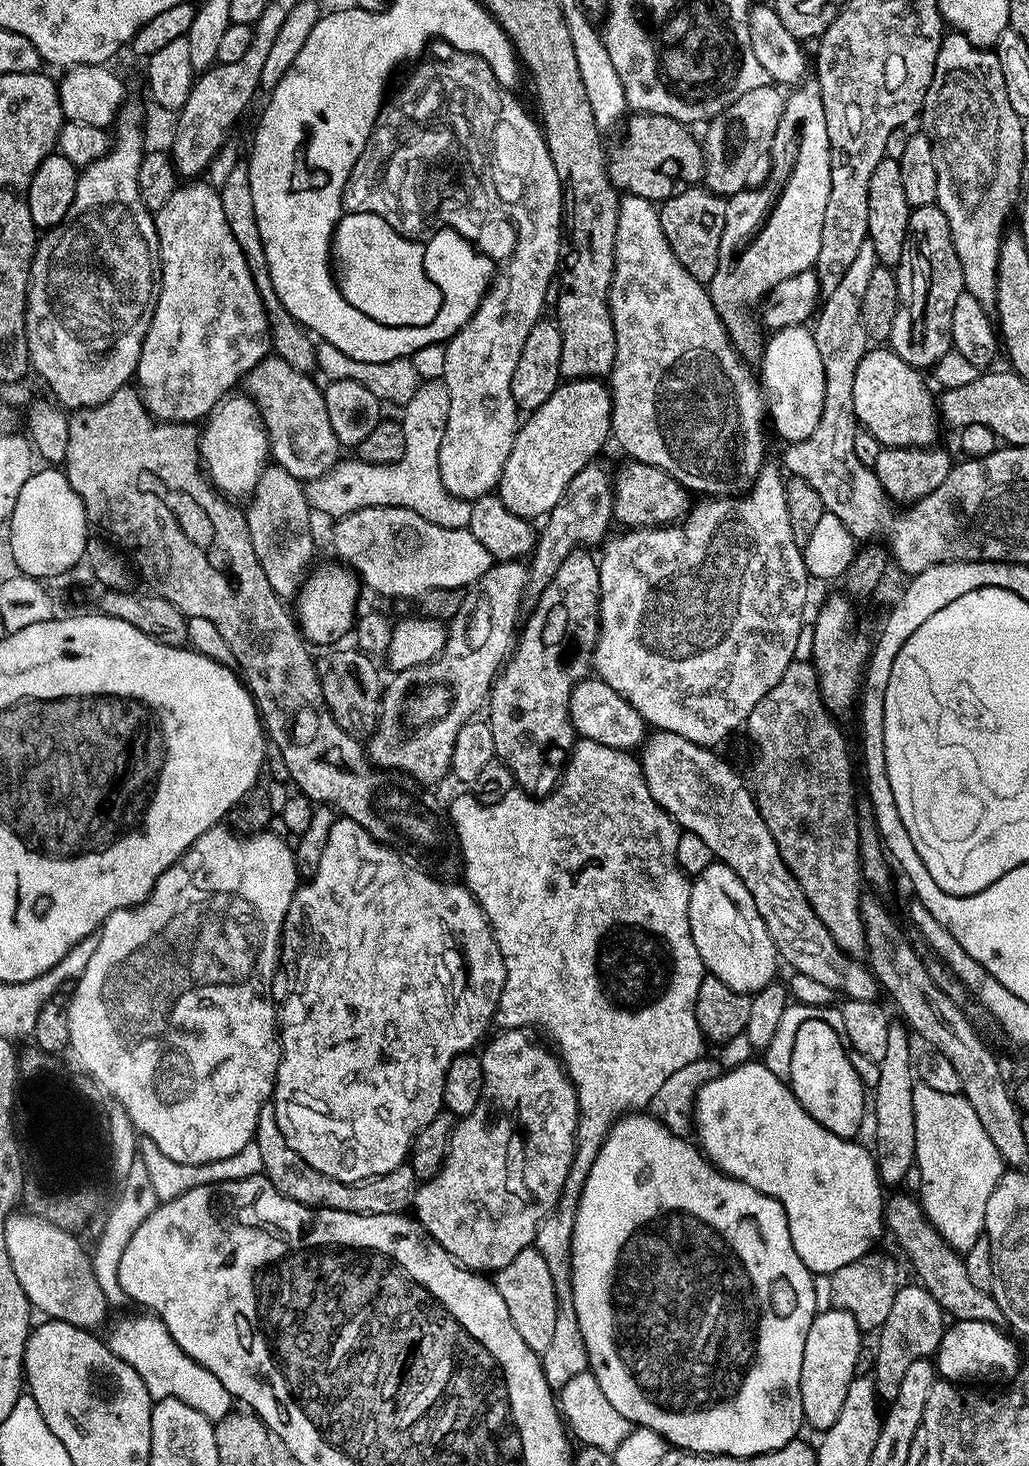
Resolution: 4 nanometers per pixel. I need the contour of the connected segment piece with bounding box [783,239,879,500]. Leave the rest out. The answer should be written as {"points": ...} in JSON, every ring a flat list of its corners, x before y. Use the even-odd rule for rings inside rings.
{"points":[[868,239,862,242,862,250,858,250,858,258,854,258,850,270,834,286,832,292,823,297,818,308,818,315,814,320,814,335,818,354,822,354,822,366,826,374,826,390,823,398,822,418,815,427,814,434,802,442,787,445,784,454,783,467,793,477,808,482,822,500,868,500,868,484,879,482,875,471,866,463,860,460,856,452,856,432,858,433,858,421,854,414,854,374,858,372,858,362,869,351,870,341,866,330,862,330,862,294,866,294,866,286,870,282,870,274,878,267,878,261,874,254,874,246]]}

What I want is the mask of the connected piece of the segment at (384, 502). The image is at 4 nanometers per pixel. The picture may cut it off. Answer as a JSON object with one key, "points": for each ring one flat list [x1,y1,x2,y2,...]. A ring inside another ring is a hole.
{"points":[[421,383,417,392,403,405,402,423,406,434,406,454,395,462,371,469,368,480,360,484,362,465,359,459,341,459,321,477,303,485,305,498,313,513,339,518,363,508,405,508,422,514,430,522,447,528,467,528,470,522,470,507,457,500,442,486,442,474,438,462,438,450,442,450,442,438,446,430,446,418,450,414,450,394,443,383]]}

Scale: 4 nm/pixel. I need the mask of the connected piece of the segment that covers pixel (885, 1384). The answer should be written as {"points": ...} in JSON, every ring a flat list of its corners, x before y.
{"points":[[919,1283,907,1284,897,1288,894,1306,890,1306,890,1314,886,1314,886,1322,878,1330,876,1369,871,1369,870,1375,876,1382,877,1396,884,1402,897,1397,902,1378,911,1365,935,1357,946,1327,946,1313,931,1294]]}

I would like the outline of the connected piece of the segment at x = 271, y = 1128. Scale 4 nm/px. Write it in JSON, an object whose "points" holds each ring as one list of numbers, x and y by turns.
{"points":[[268,1101,259,1111,254,1141,260,1149,265,1179,284,1197,309,1208,342,1210,344,1213,358,1213,363,1216,374,1214,396,1214,407,1211,414,1203,418,1181,409,1164,397,1165,389,1173,354,1185,344,1184,314,1170,285,1142,278,1128,274,1106]]}

